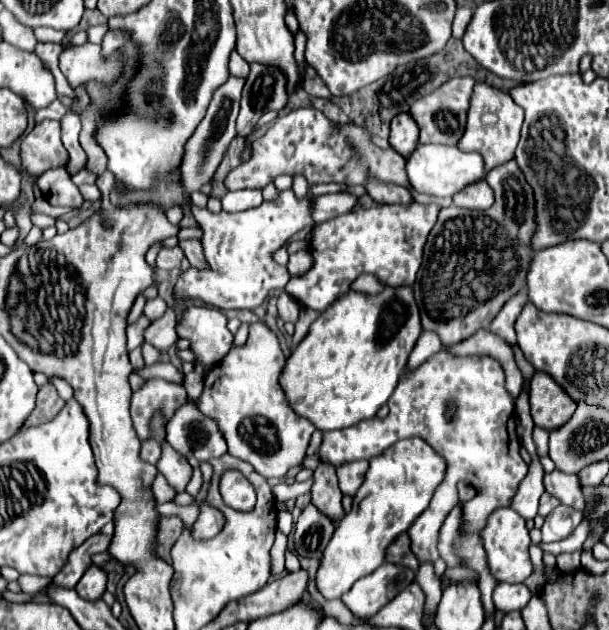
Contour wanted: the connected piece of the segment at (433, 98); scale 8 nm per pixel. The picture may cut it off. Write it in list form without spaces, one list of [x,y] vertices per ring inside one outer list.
[[[464,76],[464,78],[452,78],[448,82],[444,82],[438,90],[418,98],[412,106],[410,106],[410,114],[416,120],[418,128],[420,128],[420,142],[434,142],[434,144],[448,144],[448,146],[456,146],[456,142],[460,140],[464,126],[466,126],[466,110],[468,110],[468,100],[474,88],[474,78],[472,76]]]

